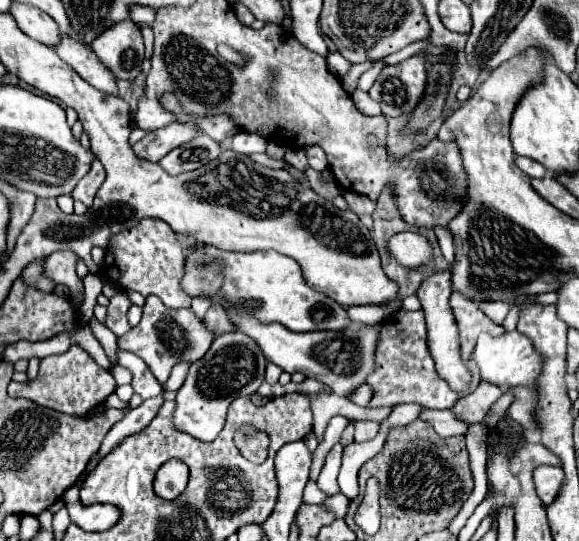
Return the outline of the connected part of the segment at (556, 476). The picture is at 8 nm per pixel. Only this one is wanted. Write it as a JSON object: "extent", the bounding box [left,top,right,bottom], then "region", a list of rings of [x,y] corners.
{"extent":[533,466,563,506],"region":[[[537,466],[533,470],[533,480],[537,488],[537,496],[543,500],[545,506],[549,506],[563,482],[563,470],[559,466]]]}

